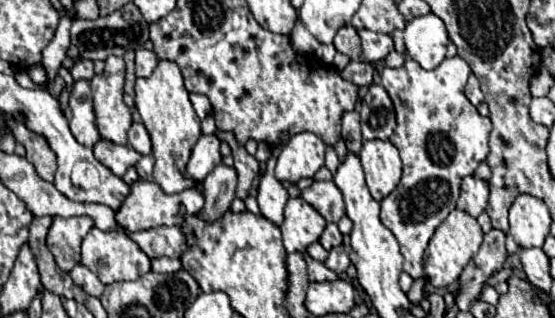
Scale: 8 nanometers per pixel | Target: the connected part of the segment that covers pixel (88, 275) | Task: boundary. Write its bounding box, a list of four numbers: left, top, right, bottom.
[69,265,103,297]

